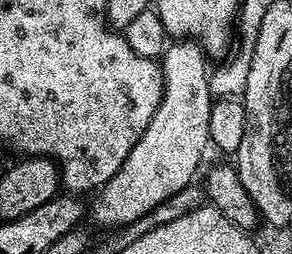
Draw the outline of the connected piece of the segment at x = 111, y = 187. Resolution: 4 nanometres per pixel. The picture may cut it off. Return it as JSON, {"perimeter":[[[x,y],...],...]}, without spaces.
{"perimeter":[[[173,40],[166,45],[161,55],[161,75],[163,76],[163,96],[151,124],[139,136],[135,148],[127,152],[127,160],[107,180],[107,184],[96,191],[97,198],[91,202],[91,218],[103,228],[116,228],[131,224],[141,216],[146,216],[156,205],[168,197],[187,188],[202,169],[201,157],[205,149],[210,149],[209,125],[214,100],[208,90],[210,67],[205,67],[207,55],[196,41]]]}

